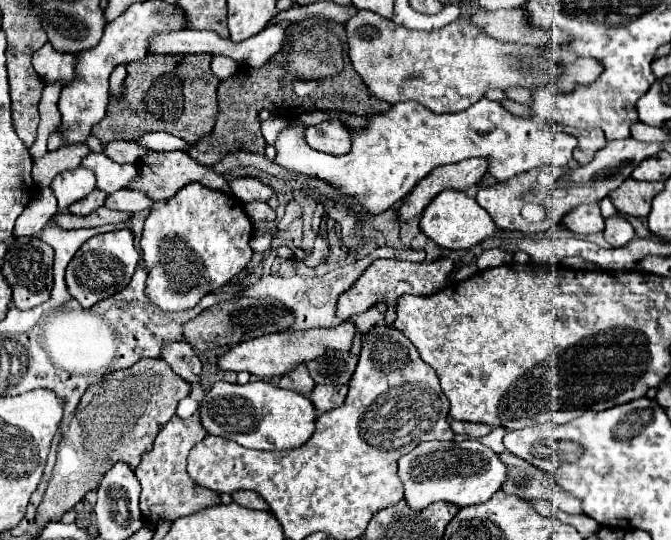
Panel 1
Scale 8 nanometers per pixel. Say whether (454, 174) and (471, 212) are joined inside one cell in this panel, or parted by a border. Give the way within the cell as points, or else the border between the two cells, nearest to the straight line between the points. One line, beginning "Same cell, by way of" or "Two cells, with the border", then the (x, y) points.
Two cells, with the border (420, 218), (425, 207), (439, 193), (447, 189), (469, 193)

